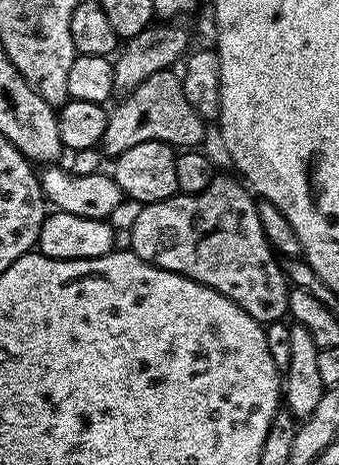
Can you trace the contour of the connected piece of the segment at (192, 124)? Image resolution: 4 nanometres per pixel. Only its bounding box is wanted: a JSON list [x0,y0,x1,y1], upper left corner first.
[101,70,208,157]

